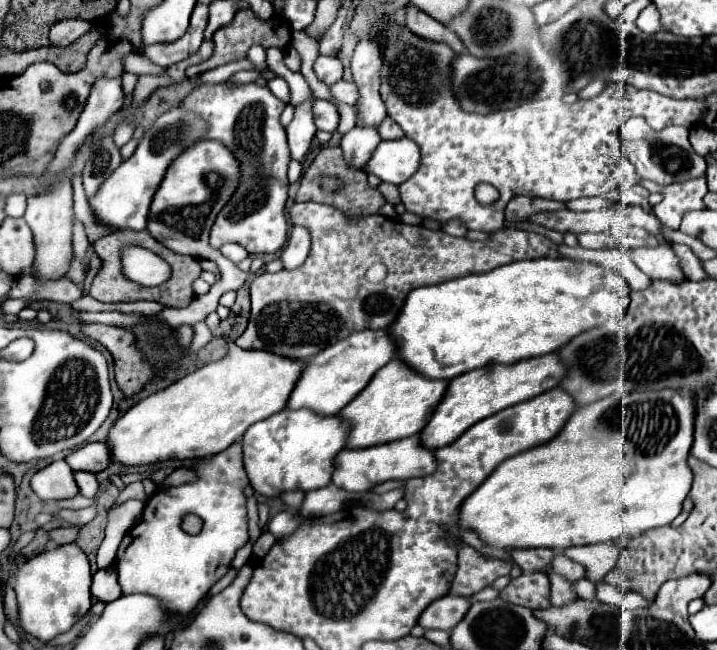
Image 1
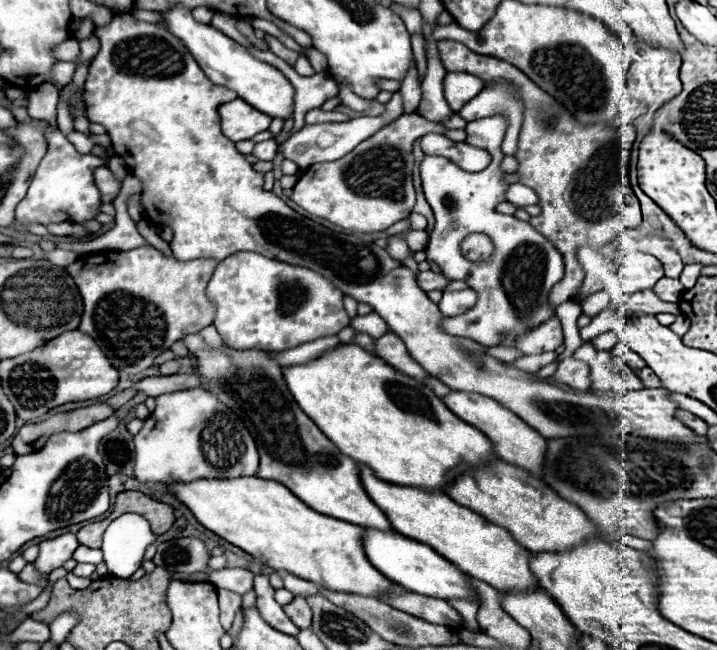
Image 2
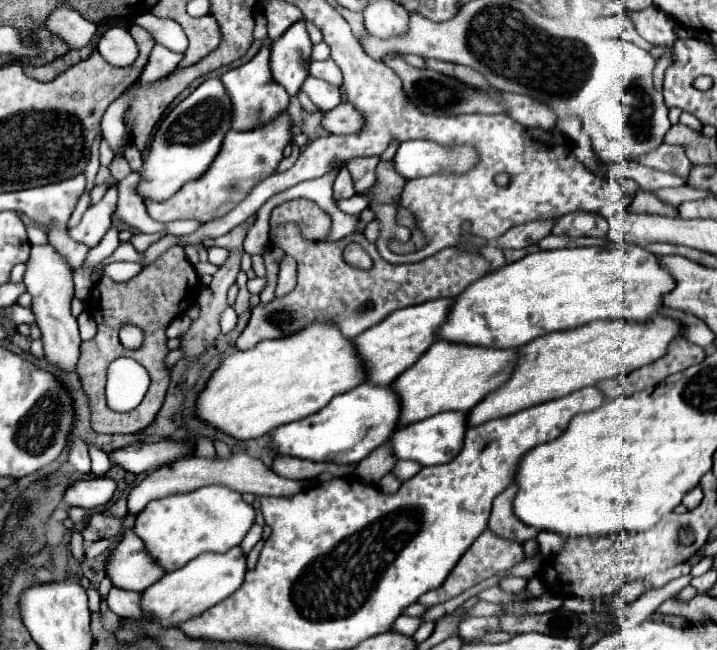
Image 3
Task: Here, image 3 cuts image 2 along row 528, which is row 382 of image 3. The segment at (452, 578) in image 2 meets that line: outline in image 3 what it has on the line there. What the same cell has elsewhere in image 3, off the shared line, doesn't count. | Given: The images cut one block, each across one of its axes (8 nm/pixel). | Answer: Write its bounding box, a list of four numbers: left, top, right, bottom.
[270,382,400,464]

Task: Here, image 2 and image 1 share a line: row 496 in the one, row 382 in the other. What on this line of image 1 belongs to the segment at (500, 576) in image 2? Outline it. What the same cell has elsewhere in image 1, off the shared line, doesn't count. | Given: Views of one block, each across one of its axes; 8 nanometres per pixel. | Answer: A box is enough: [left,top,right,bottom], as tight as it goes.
[340,356,448,448]

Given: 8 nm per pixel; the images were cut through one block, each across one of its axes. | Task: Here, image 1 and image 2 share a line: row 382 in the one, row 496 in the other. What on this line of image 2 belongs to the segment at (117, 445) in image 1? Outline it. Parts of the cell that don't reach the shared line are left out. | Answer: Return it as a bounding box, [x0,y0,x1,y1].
[168,476,392,598]

